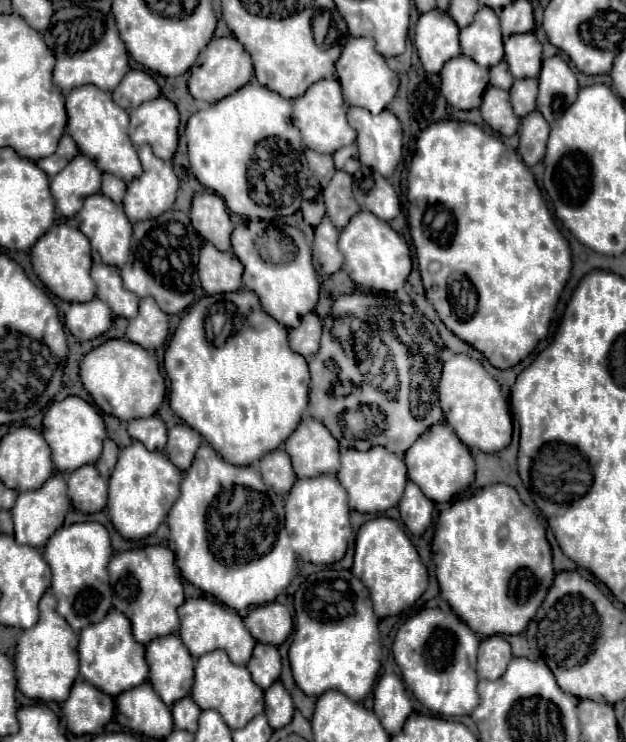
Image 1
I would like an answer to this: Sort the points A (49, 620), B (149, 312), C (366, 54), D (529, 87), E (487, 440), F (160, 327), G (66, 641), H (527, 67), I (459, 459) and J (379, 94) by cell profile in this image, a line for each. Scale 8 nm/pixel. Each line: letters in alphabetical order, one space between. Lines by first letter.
A G
B F
C J
D
E
H
I

